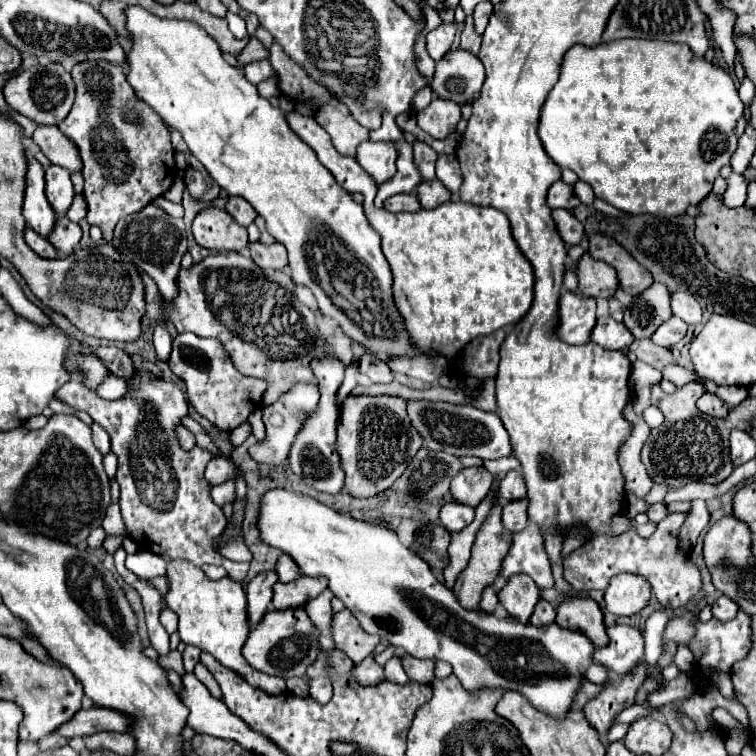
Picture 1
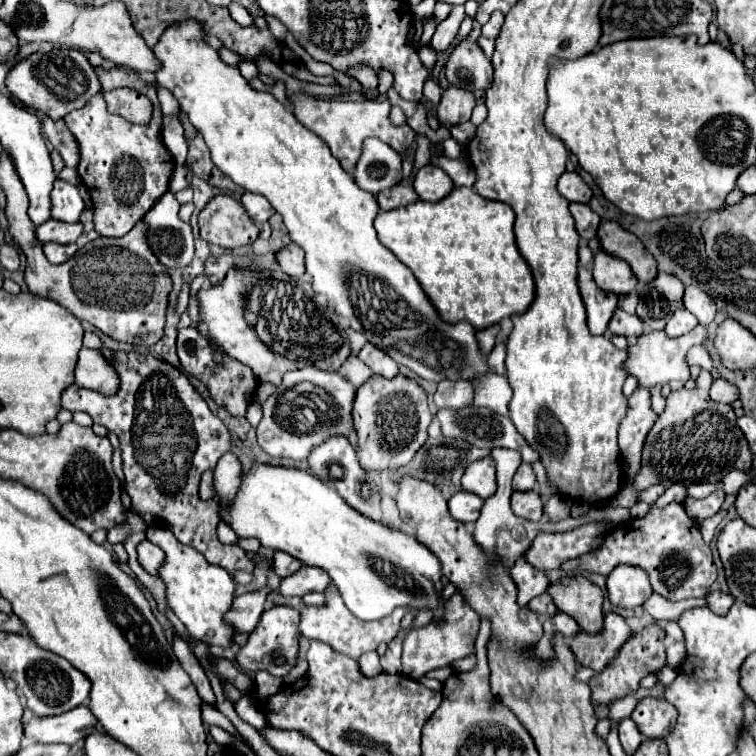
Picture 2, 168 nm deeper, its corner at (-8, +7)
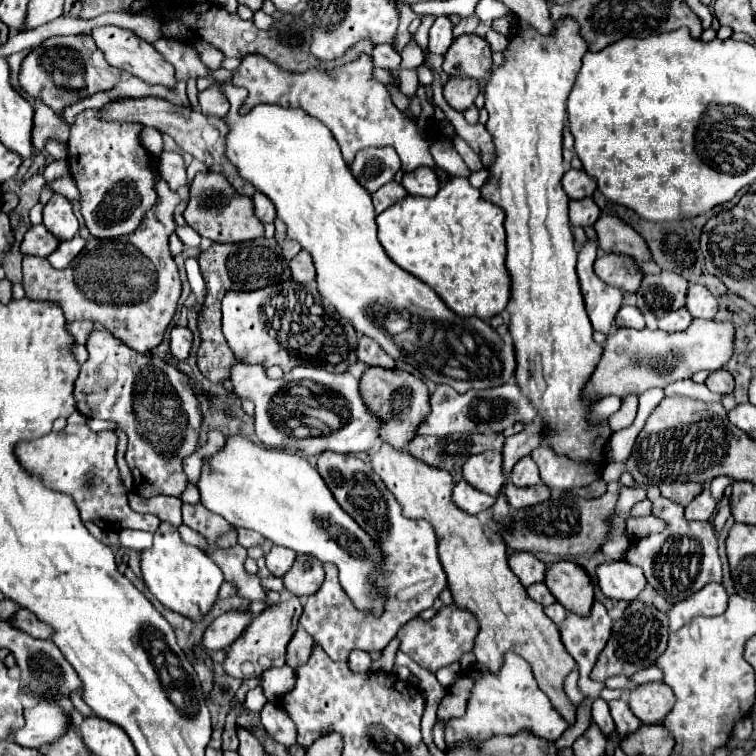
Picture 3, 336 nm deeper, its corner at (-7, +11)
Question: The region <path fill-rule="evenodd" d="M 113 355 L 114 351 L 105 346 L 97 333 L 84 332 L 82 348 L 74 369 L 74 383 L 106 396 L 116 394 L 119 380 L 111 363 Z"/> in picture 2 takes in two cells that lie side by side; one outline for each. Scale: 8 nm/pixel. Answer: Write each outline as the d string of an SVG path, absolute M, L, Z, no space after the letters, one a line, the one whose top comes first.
M84 332L84 337L82 339L82 346L86 348L93 348L98 349L106 356L106 360L108 362L112 362L112 358L114 355L114 351L111 350L109 347L105 346L105 343L101 339L99 339L99 336L95 332Z
M84 346L79 350L74 383L106 396L116 394L119 388L118 374L114 372L112 363L106 360L100 350Z

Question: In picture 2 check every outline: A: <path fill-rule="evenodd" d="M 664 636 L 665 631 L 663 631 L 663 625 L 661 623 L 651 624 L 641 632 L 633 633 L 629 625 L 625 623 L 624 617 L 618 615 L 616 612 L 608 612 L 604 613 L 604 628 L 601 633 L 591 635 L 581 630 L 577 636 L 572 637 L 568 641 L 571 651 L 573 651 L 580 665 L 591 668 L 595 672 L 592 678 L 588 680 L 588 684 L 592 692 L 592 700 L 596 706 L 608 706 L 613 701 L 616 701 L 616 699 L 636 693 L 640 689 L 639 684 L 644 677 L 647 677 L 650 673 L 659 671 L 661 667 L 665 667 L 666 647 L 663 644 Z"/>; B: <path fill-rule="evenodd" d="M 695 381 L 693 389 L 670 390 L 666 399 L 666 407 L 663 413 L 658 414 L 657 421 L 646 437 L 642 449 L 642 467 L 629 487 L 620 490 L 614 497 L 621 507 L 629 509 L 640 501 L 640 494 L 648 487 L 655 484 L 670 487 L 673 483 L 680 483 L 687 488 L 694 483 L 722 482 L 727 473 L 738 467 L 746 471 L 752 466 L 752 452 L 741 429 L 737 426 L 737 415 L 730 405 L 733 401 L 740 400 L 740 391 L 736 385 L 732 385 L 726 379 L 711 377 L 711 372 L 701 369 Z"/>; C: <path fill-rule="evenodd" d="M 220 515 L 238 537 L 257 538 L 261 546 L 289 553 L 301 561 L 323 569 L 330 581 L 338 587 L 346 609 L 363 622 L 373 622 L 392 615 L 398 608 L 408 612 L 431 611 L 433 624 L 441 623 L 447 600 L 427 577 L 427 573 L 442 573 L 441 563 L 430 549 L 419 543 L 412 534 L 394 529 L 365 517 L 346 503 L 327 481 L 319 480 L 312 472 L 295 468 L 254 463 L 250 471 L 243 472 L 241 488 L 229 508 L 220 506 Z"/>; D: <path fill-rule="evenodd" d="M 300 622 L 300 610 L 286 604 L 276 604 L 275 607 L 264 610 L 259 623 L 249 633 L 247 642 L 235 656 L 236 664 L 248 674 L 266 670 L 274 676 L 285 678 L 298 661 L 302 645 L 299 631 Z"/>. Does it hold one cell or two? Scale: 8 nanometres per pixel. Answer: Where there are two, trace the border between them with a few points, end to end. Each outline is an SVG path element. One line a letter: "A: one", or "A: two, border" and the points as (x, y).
A: two, border (634, 634), (617, 650), (617, 654), (613, 659), (595, 673)
B: two, border (714, 380), (709, 386), (709, 397), (713, 400), (729, 404)
C: one
D: one

